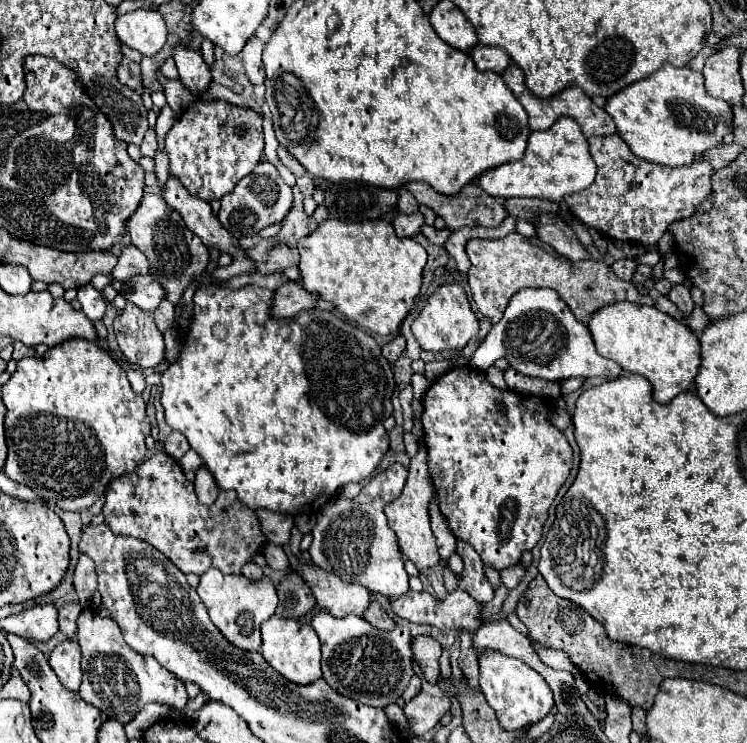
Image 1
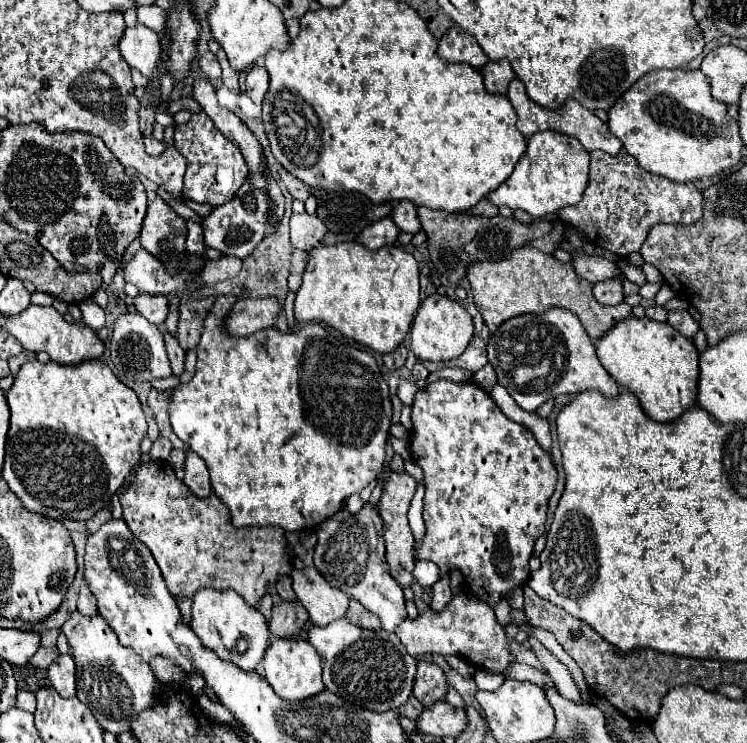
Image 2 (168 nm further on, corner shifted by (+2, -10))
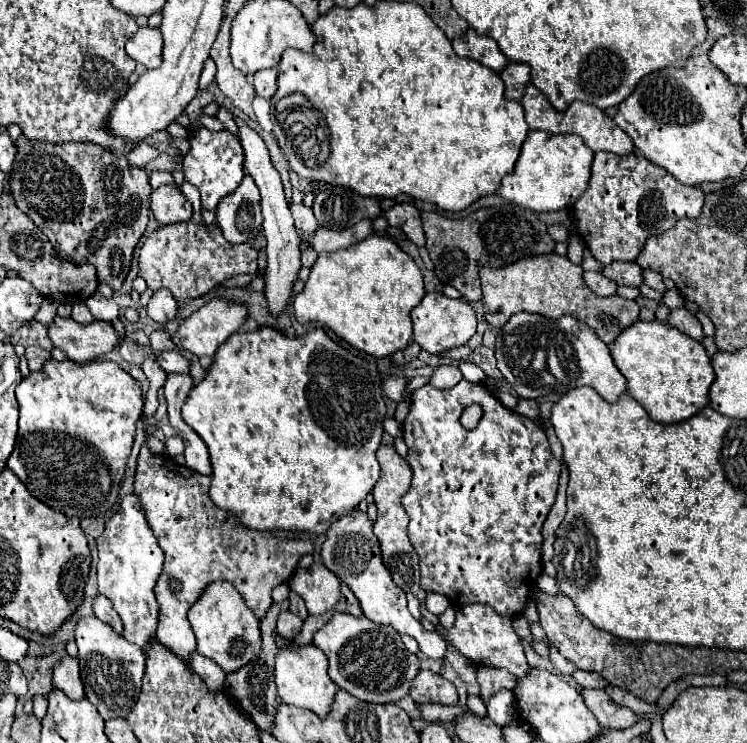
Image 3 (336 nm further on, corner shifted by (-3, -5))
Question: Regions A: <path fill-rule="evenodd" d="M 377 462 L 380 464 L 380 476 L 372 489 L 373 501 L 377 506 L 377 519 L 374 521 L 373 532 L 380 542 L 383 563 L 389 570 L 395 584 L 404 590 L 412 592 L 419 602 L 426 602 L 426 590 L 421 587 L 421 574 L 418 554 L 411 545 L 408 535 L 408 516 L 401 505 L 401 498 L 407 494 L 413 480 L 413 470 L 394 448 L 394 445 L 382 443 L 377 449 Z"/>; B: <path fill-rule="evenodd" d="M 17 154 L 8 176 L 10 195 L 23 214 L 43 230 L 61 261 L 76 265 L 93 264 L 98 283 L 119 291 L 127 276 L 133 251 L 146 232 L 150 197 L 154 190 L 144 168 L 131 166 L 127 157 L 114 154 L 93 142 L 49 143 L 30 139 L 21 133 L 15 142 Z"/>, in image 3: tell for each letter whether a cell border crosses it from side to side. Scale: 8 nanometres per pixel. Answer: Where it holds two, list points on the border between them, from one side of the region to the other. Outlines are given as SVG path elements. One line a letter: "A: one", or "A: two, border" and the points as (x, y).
A: one
B: one

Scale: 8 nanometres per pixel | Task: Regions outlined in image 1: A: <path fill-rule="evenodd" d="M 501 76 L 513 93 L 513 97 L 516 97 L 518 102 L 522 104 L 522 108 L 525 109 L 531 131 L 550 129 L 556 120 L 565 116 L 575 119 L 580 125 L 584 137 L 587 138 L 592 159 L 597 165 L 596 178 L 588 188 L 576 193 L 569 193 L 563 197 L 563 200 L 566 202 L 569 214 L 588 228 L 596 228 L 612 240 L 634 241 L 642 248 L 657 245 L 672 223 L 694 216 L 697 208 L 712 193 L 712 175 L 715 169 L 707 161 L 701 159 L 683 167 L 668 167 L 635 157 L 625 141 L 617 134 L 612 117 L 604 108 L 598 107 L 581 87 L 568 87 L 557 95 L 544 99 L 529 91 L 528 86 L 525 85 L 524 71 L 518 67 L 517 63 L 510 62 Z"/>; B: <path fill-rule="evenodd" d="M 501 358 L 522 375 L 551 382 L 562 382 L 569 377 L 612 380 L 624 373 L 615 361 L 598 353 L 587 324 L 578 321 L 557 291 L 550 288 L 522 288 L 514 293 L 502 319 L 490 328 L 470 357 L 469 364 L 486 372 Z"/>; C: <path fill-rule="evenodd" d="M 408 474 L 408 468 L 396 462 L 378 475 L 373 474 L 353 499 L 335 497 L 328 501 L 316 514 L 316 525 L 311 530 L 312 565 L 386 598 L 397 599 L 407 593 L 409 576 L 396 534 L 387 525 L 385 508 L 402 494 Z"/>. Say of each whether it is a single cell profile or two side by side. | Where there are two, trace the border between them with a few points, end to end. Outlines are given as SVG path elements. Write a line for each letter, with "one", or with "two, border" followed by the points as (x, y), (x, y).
A: two, border (616, 133), (592, 135), (587, 138)
B: one
C: one

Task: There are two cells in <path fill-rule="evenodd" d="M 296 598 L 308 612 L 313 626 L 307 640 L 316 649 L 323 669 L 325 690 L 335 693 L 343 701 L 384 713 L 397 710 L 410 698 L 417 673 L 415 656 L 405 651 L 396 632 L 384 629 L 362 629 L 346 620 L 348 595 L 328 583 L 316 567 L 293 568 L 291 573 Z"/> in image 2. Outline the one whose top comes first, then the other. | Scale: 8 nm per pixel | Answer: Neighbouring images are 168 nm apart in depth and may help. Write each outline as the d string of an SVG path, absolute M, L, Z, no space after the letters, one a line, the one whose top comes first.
M316 567L293 568L291 573L296 598L308 612L313 626L325 627L345 618L348 595L328 583Z
M342 618L332 621L325 627L312 626L309 629L307 640L316 649L321 659L325 690L335 693L343 701L368 708L369 711L384 713L388 710L397 712L410 698L417 673L417 661L415 656L405 651L404 644L398 639L396 632L388 632L381 628L378 630L362 629L349 623L346 618Z

